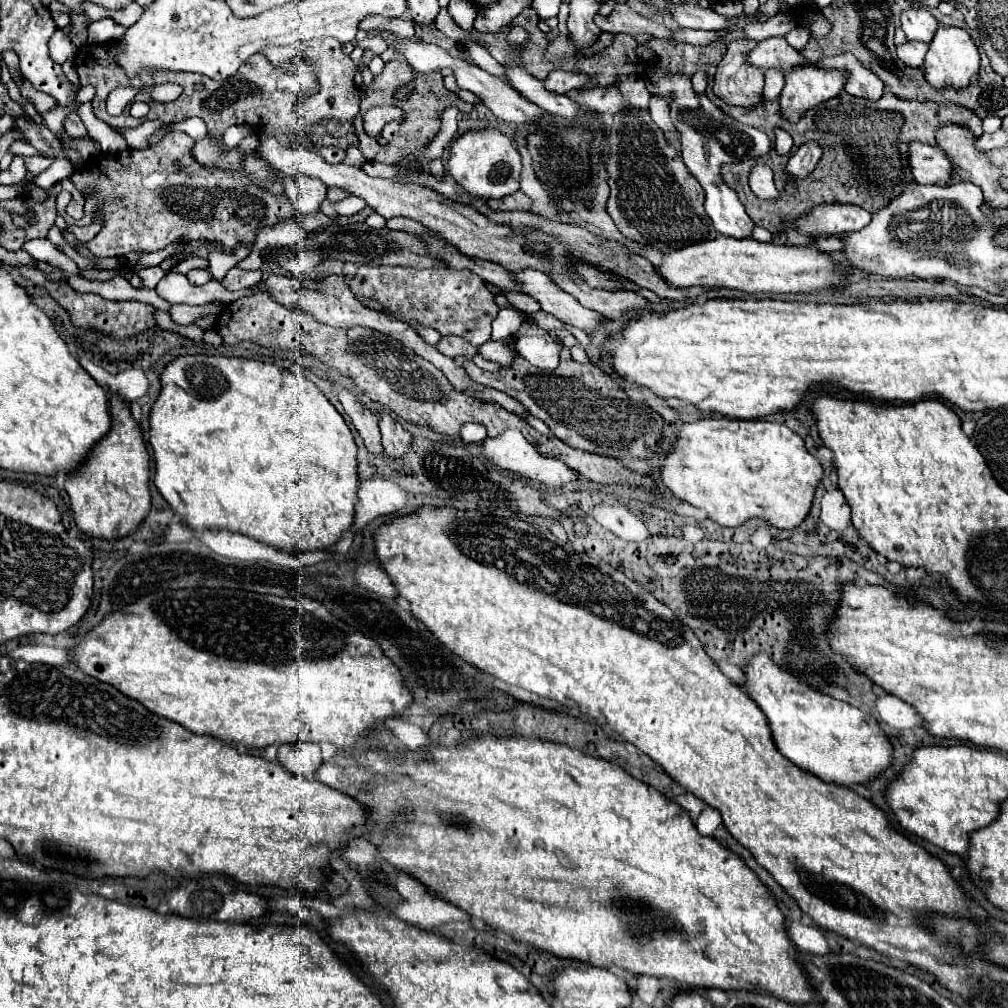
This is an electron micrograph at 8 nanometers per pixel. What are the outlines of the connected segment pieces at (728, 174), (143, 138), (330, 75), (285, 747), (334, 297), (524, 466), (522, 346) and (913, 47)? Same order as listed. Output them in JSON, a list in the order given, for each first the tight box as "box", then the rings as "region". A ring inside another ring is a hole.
[{"box":[646,38,984,236],"region":[[[652,38],[650,42],[646,42],[646,46],[650,46],[656,52],[656,56],[660,56],[660,64],[670,72],[684,72],[686,76],[692,76],[694,72],[704,70],[708,74],[706,96],[714,104],[718,104],[726,114],[740,120],[742,124],[754,126],[770,136],[774,136],[774,128],[782,128],[794,138],[796,150],[800,148],[800,144],[804,144],[808,140],[814,140],[816,144],[820,144],[822,158],[818,160],[816,170],[808,178],[796,182],[796,194],[788,194],[784,190],[784,184],[788,182],[784,176],[784,166],[786,166],[788,158],[792,156],[792,152],[786,156],[778,156],[772,150],[766,156],[756,158],[752,162],[738,162],[738,164],[722,166],[722,178],[726,180],[726,184],[730,188],[734,188],[738,192],[738,198],[744,204],[746,214],[754,220],[756,226],[764,226],[774,236],[786,234],[786,230],[792,228],[790,224],[798,216],[804,216],[818,204],[854,204],[854,206],[866,208],[868,212],[876,212],[884,202],[896,198],[896,194],[900,194],[904,190],[904,186],[908,182],[912,182],[912,172],[908,166],[908,144],[912,140],[918,140],[918,142],[936,146],[934,130],[946,122],[962,122],[976,136],[980,136],[984,132],[982,118],[974,116],[974,112],[970,112],[968,108],[962,108],[958,104],[934,104],[930,100],[928,102],[916,102],[916,100],[906,102],[906,100],[898,100],[892,92],[886,92],[876,102],[854,98],[848,92],[842,92],[840,96],[832,98],[830,102],[824,102],[824,104],[812,108],[810,112],[806,112],[802,120],[790,122],[782,116],[778,98],[776,100],[762,98],[754,108],[742,108],[742,106],[730,106],[730,104],[722,102],[718,96],[714,96],[714,92],[712,92],[714,72],[716,72],[716,66],[720,64],[722,56],[726,54],[726,42],[722,38],[718,38],[706,46],[676,44],[670,40]],[[760,162],[770,166],[774,172],[776,188],[780,190],[780,198],[776,202],[760,202],[748,186],[748,174],[750,174],[752,166],[760,164]]]},{"box":[124,120,168,148],"region":[[[150,120],[150,122],[144,122],[142,126],[138,128],[126,128],[124,132],[124,138],[128,142],[130,148],[146,148],[146,142],[148,142],[148,136],[154,134],[158,128],[162,126],[168,126],[168,124],[162,124],[158,120]]]},{"box":[262,38,362,124],"region":[[[322,38],[322,40],[310,40],[310,42],[300,42],[292,46],[274,46],[274,48],[264,48],[262,54],[266,58],[304,58],[308,64],[312,64],[318,72],[318,82],[320,88],[316,94],[308,96],[302,100],[298,106],[298,114],[308,122],[316,124],[316,120],[322,118],[338,118],[338,120],[354,120],[358,114],[358,104],[362,96],[362,74],[356,62],[352,62],[350,56],[342,52],[342,44],[334,38]]]},{"box":[278,742,322,778],"region":[[[310,742],[282,744],[278,748],[278,760],[292,774],[312,778],[314,768],[318,768],[322,764],[322,754],[320,754],[318,744],[310,744]]]},{"box":[258,274,528,414],"region":[[[272,274],[272,276],[268,276],[266,280],[262,280],[258,286],[262,286],[262,288],[264,288],[272,298],[276,298],[280,304],[286,304],[286,306],[290,306],[290,308],[298,308],[298,306],[304,308],[306,312],[310,312],[310,314],[312,314],[318,322],[322,322],[322,324],[342,326],[342,328],[368,326],[368,328],[374,328],[374,330],[378,330],[378,332],[382,332],[382,334],[388,334],[388,336],[396,338],[398,342],[406,344],[408,348],[412,348],[414,352],[418,352],[418,356],[422,356],[424,360],[432,362],[436,368],[440,368],[440,370],[448,376],[448,380],[454,384],[456,390],[460,390],[460,392],[470,392],[470,396],[474,396],[474,398],[478,398],[478,400],[496,402],[496,404],[500,404],[502,408],[506,408],[506,410],[510,410],[510,412],[514,412],[514,414],[528,414],[526,408],[524,408],[522,404],[518,404],[514,398],[510,398],[508,394],[498,392],[498,390],[494,390],[494,388],[486,388],[486,386],[476,384],[474,380],[470,380],[470,376],[466,374],[466,370],[464,370],[462,366],[458,366],[452,358],[440,354],[434,346],[428,346],[406,322],[394,320],[394,318],[390,318],[390,316],[386,316],[386,314],[380,314],[380,312],[376,312],[376,310],[370,310],[370,308],[362,306],[362,304],[354,298],[354,294],[350,292],[350,288],[348,288],[348,284],[344,282],[344,278],[338,276],[338,274],[328,276],[324,282],[314,282],[314,280],[308,280],[308,278],[294,278],[294,276],[276,276],[276,274]]]},{"box":[482,430,578,486],"region":[[[506,430],[502,436],[498,438],[486,438],[482,444],[482,452],[486,454],[486,458],[490,458],[498,468],[502,470],[512,470],[524,478],[532,478],[532,480],[540,480],[552,486],[562,486],[566,482],[572,482],[578,478],[576,472],[572,472],[566,464],[562,464],[560,460],[552,460],[552,458],[544,458],[536,452],[536,448],[526,442],[526,438],[518,432],[518,430]]]},{"box":[514,322,564,370],"region":[[[524,322],[514,334],[514,346],[524,360],[542,370],[554,370],[558,366],[560,350],[564,348],[558,340],[550,338],[546,330],[528,322]]]},{"box":[898,42,928,68],"region":[[[904,42],[898,46],[898,58],[912,66],[912,68],[920,68],[924,62],[924,56],[928,52],[928,44],[926,42]]]}]

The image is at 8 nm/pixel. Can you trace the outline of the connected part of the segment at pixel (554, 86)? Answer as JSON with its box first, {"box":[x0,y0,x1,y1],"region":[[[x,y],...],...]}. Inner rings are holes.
{"box":[546,70,590,94],"region":[[[552,70],[546,78],[546,90],[564,94],[576,86],[586,86],[590,84],[590,76],[582,72],[568,72],[568,70]]]}

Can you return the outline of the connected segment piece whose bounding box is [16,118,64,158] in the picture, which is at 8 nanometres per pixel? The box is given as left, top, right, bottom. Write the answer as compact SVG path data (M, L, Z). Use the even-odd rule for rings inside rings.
M18 118L16 120L16 126L22 128L24 132L24 138L34 146L38 148L42 154L46 156L52 156L52 158L62 158L62 150L60 150L60 142L56 140L56 136L44 126L44 124L36 124L32 120L24 120L24 118Z

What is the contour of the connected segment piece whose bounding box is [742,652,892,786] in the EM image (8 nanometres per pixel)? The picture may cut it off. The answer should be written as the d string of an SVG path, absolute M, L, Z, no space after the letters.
M764 652L754 654L742 672L742 688L764 712L778 752L802 770L814 772L824 782L852 786L866 784L890 766L892 744L870 714L810 688L800 678L774 664Z

